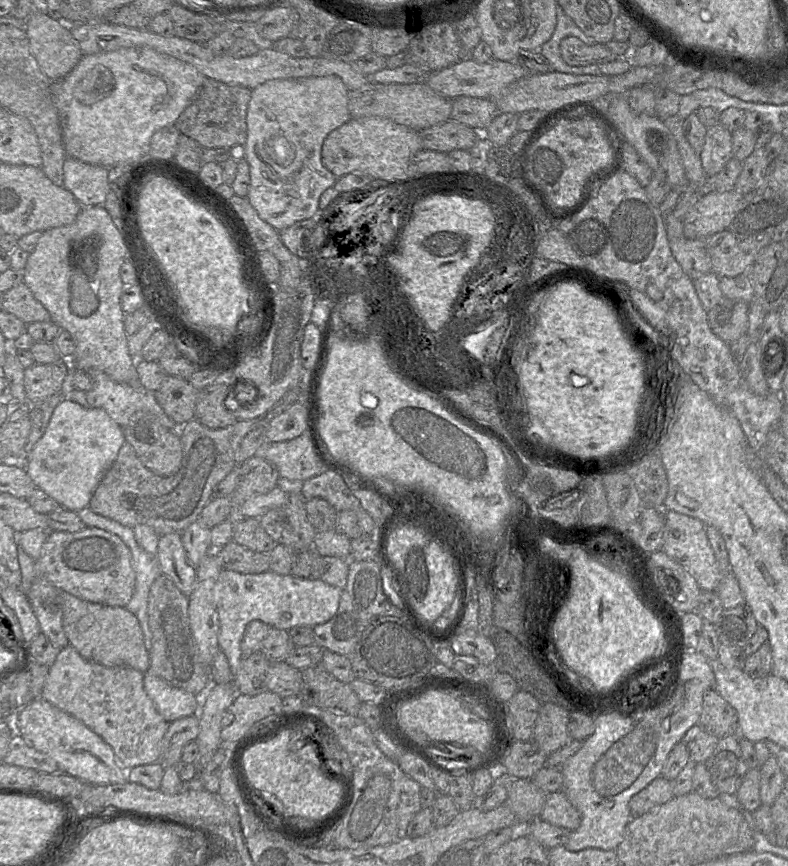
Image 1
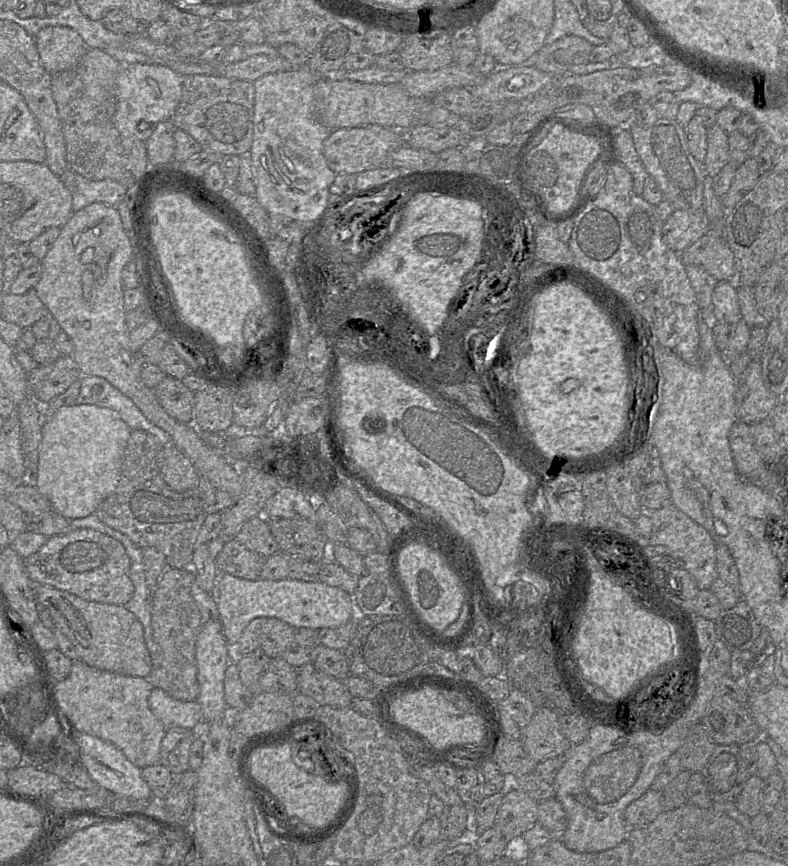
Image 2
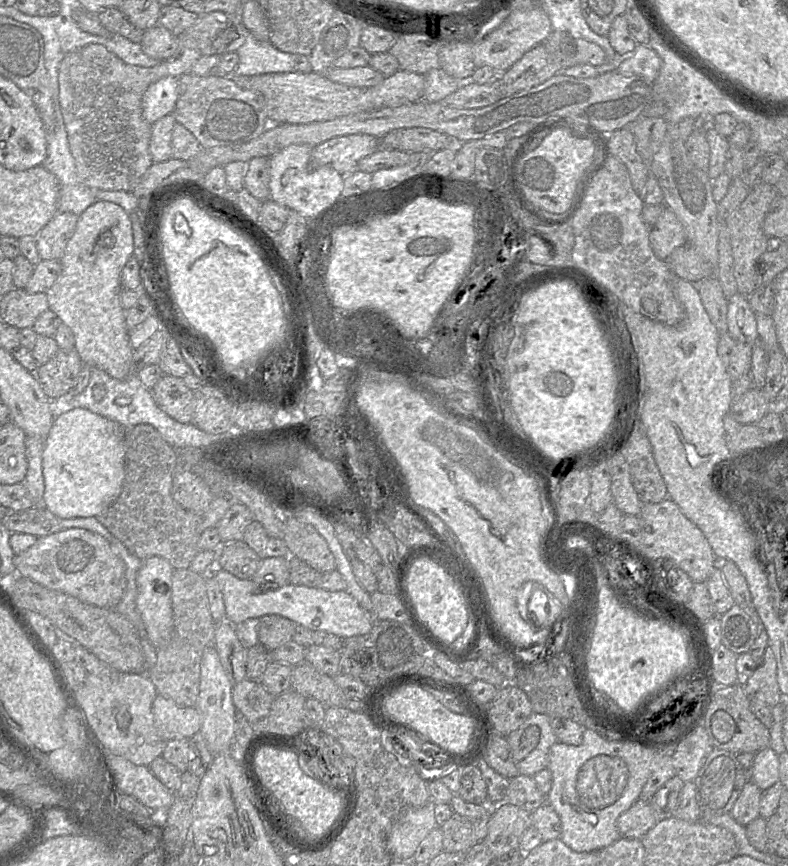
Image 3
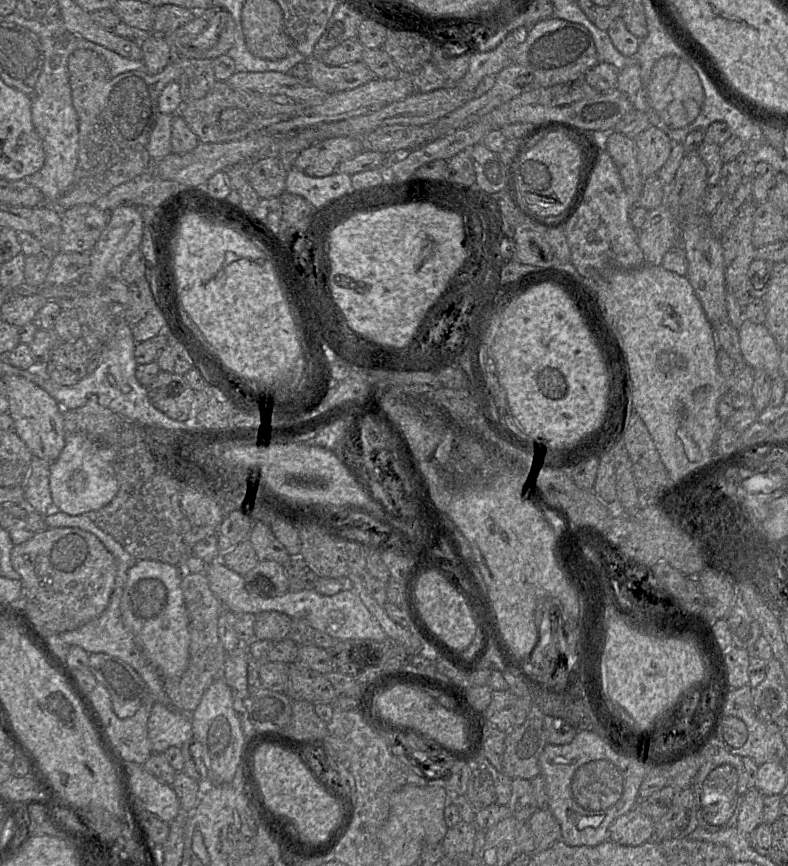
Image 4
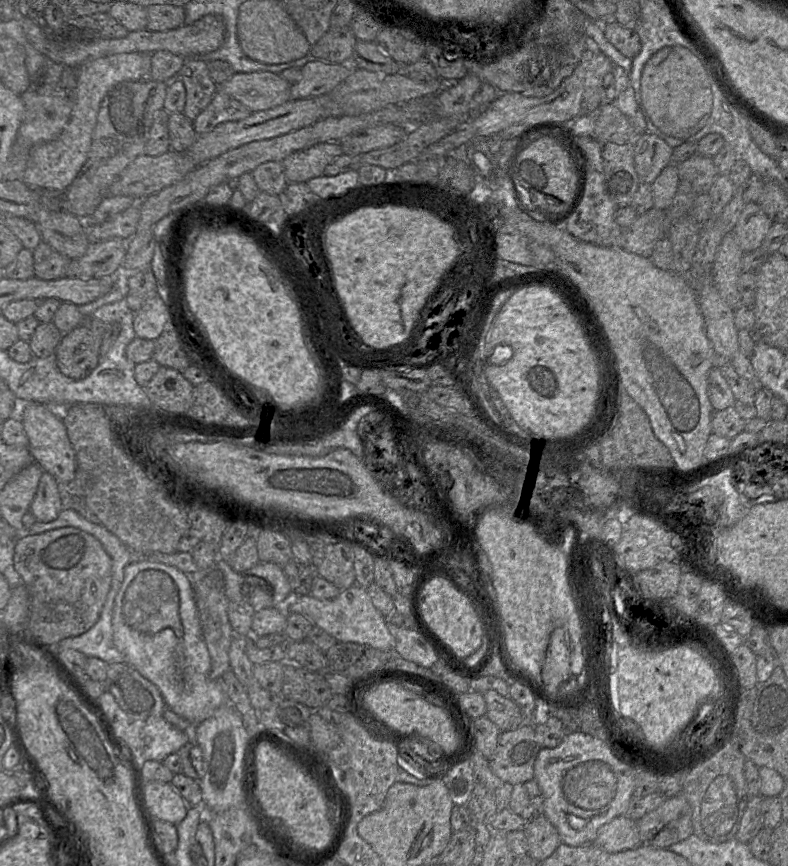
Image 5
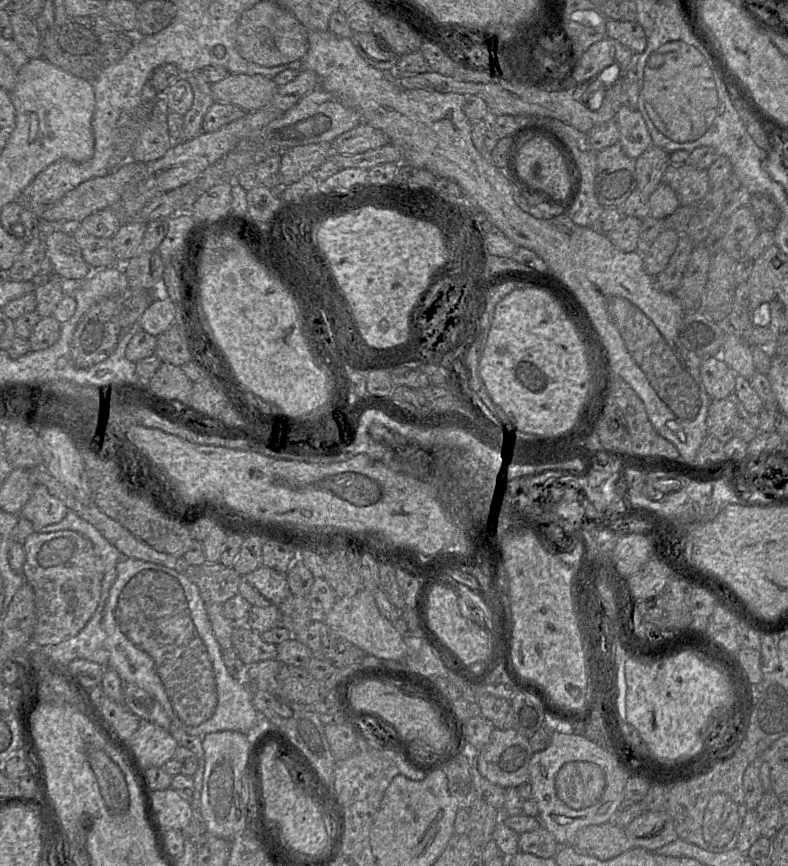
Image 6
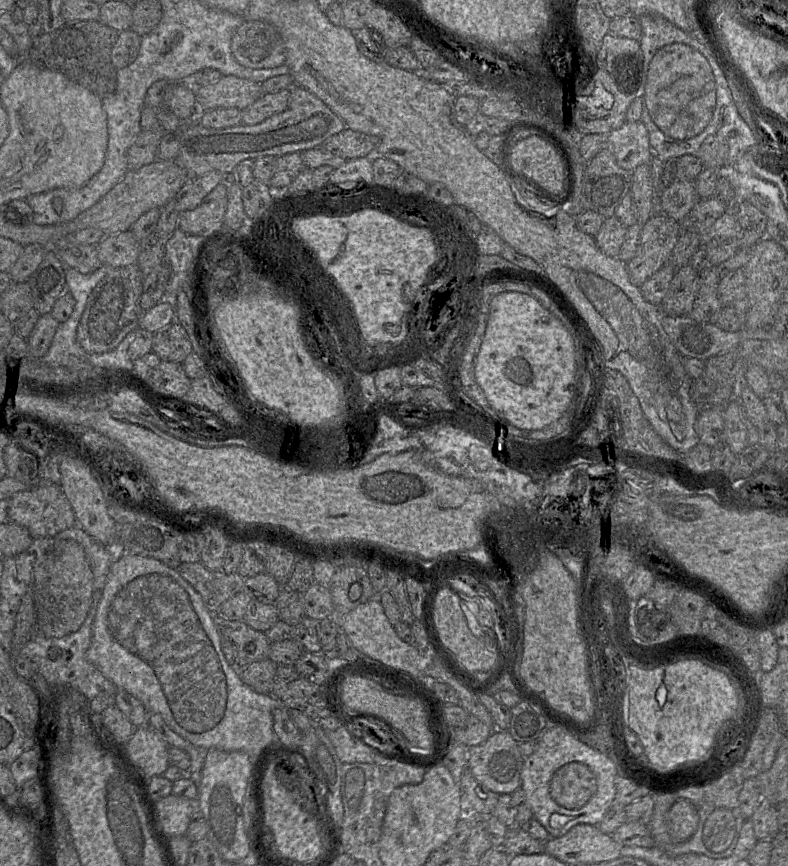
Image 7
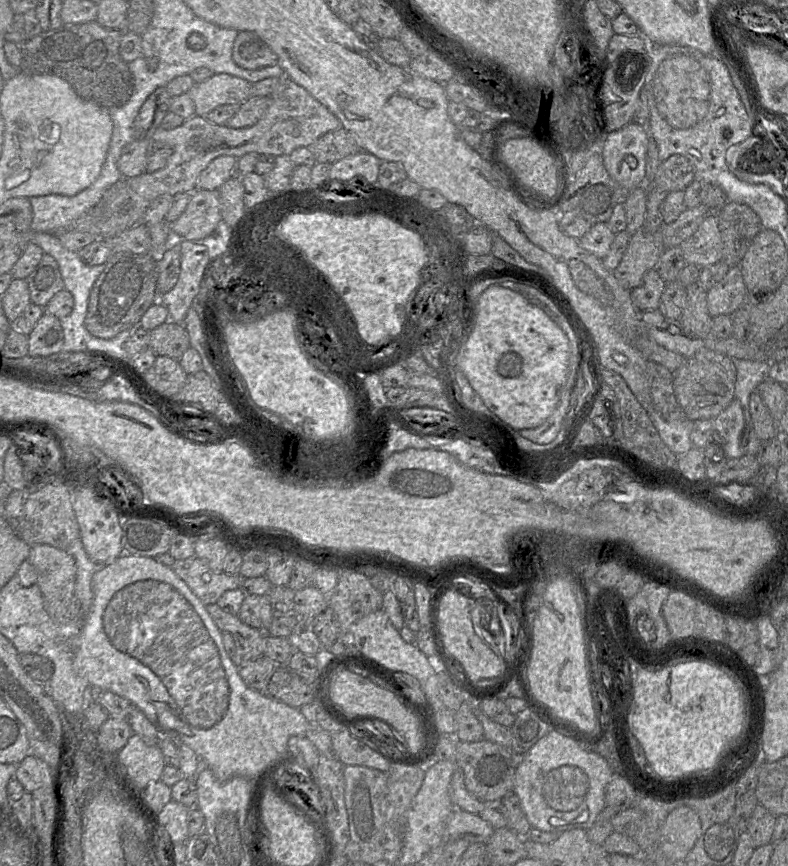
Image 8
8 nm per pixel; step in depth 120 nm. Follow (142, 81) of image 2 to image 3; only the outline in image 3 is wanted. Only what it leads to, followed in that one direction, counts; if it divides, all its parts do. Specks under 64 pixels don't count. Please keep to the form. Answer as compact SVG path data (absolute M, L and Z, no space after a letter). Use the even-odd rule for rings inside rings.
M163 77L150 84L142 99L144 119L153 124L165 115L172 114L178 99L178 78Z

